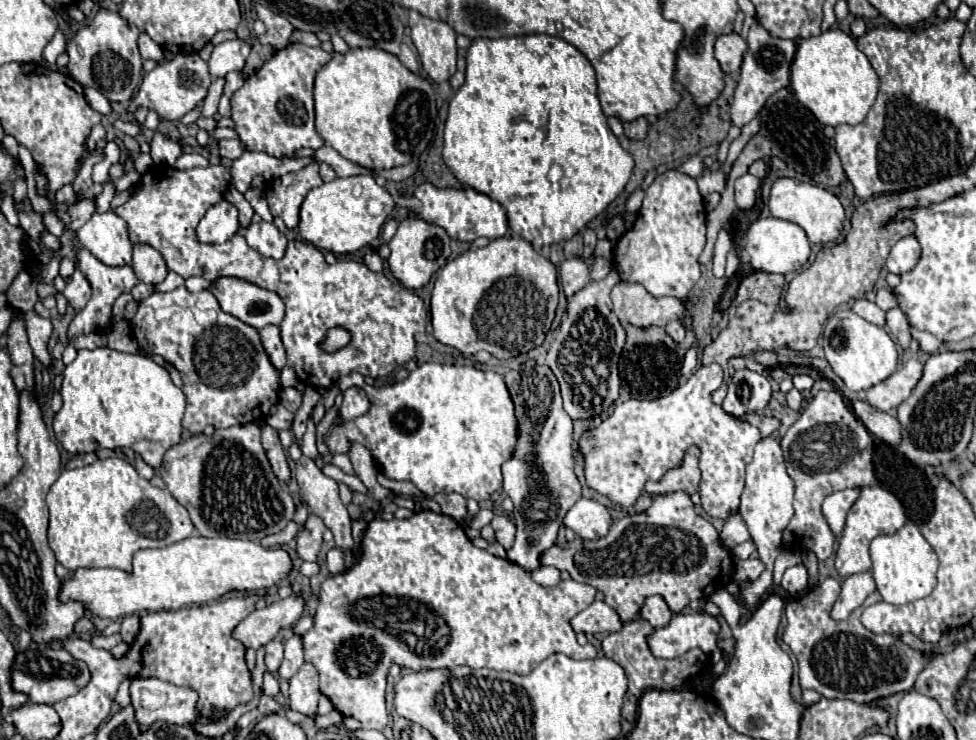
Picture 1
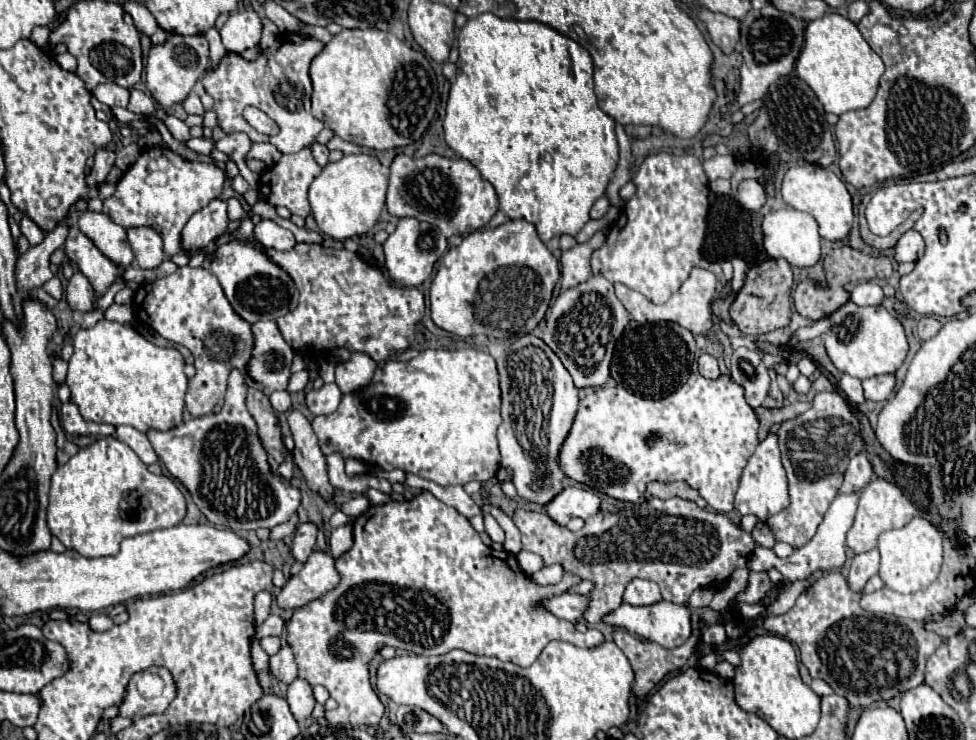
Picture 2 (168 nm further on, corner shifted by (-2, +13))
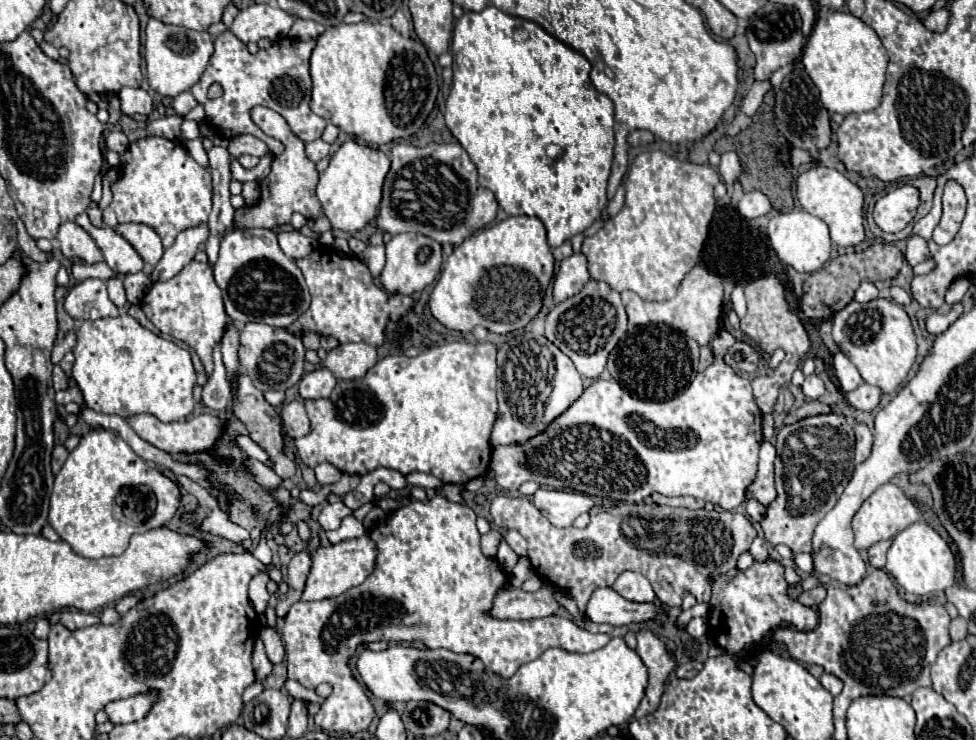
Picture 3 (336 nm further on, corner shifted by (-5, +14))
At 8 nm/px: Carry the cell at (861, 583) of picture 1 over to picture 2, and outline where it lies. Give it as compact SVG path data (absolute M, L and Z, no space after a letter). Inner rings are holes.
M872 549L868 553L858 553L852 559L850 573L848 573L848 585L852 591L862 591L866 581L878 573L878 563L880 563L880 553L878 549Z

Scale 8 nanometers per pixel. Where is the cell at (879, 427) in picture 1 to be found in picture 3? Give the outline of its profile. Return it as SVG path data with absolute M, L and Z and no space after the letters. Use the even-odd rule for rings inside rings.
M835 352L831 364L833 364L835 376L837 376L843 392L851 392L851 390L855 390L859 384L863 384L863 378L861 378L859 370L851 364L851 360L849 360L843 352Z

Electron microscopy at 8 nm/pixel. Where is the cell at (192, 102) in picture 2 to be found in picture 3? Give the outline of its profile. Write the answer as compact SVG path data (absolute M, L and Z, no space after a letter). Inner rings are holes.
M181 92L181 94L177 94L177 96L173 98L173 102L171 102L171 108L173 108L179 116L185 116L185 112L193 110L195 106L197 106L197 102L193 100L193 94L191 94L191 92Z

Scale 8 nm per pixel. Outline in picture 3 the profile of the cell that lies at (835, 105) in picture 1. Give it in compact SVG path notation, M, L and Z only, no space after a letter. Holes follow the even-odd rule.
M841 10L821 16L813 26L801 60L813 84L817 86L821 102L829 114L839 112L847 116L853 112L869 112L881 104L887 50L881 44L877 32L861 18L855 18L853 14Z

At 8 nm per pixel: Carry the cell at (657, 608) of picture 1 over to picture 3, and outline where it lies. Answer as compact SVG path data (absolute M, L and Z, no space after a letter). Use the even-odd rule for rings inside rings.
M631 570L623 572L615 580L613 590L631 602L653 602L655 600L655 592L649 580L645 580L645 576L641 576L639 572L631 572Z

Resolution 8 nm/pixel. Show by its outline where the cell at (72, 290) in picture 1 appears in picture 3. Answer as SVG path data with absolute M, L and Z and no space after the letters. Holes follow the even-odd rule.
M85 280L69 290L65 296L65 312L75 320L99 320L119 314L107 296L103 280Z

